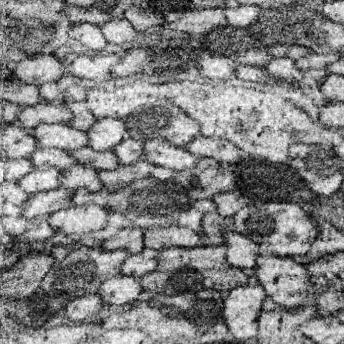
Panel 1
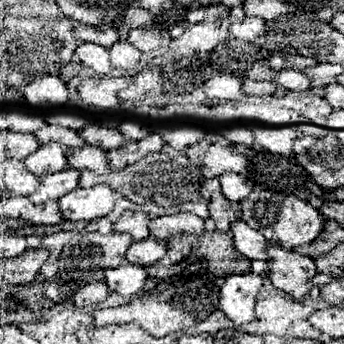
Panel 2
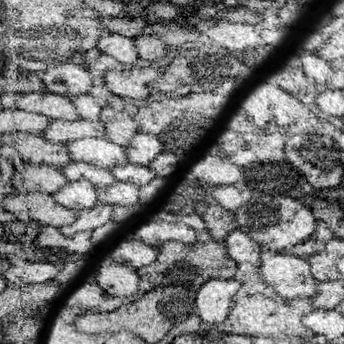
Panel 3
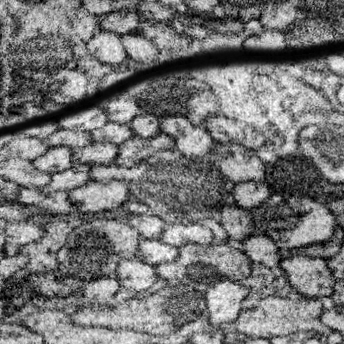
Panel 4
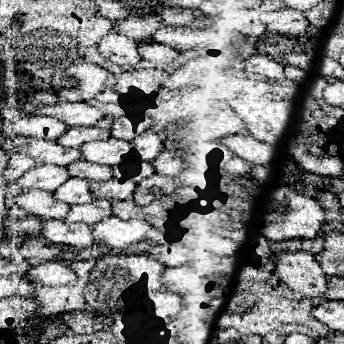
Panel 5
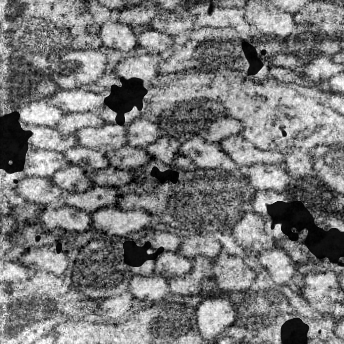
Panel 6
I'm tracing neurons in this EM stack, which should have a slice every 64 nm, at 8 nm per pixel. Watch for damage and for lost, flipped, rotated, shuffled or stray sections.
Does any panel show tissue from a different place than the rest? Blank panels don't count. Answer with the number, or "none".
none

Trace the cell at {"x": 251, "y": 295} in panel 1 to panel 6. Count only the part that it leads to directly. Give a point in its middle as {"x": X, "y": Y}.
{"x": 216, "y": 314}

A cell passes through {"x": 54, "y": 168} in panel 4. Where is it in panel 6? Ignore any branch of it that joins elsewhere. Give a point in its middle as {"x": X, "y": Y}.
{"x": 72, "y": 179}

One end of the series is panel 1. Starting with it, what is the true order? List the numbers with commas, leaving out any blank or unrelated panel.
1, 2, 3, 4, 5, 6

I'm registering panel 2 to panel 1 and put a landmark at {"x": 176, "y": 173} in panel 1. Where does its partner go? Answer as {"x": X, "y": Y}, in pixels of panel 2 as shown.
{"x": 176, "y": 149}

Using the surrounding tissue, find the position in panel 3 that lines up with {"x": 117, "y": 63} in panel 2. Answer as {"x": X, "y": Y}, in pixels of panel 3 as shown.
{"x": 137, "y": 53}

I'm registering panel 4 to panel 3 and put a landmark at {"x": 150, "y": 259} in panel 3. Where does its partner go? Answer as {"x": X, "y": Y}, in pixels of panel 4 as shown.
{"x": 163, "y": 256}

